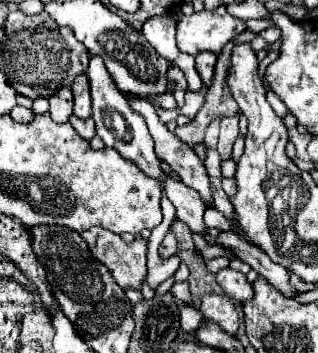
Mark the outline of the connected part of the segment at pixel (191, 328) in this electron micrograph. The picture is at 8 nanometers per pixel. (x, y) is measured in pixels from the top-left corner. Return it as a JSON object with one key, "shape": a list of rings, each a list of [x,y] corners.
{"shape":[[[183,305],[183,309],[181,309],[181,331],[185,331],[185,333],[195,333],[201,325],[203,325],[201,311],[195,309],[195,307]]]}

